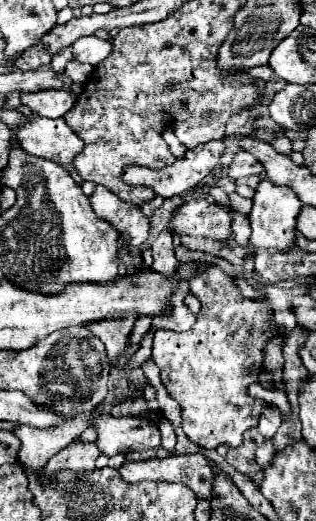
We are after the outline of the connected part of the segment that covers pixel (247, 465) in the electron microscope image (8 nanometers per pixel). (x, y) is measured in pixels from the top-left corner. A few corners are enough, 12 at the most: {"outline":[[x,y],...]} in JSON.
{"outline":[[254,442],[232,448],[228,462],[254,484],[264,474],[254,460]]}

